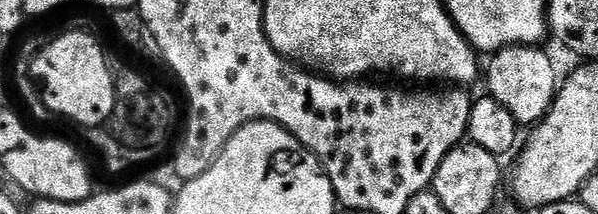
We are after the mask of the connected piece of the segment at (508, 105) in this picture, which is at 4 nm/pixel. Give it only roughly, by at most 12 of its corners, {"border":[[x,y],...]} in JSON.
{"border":[[535,45],[485,63],[486,94],[519,125],[541,123],[555,67]]}

